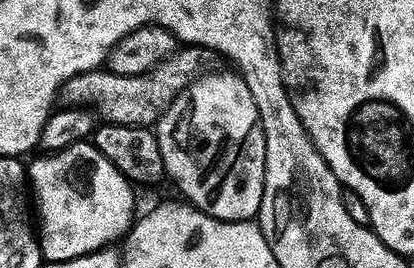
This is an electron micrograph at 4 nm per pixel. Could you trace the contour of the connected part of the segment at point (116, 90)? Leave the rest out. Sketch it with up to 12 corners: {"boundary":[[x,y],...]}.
{"boundary":[[183,47],[140,77],[78,73],[64,106],[109,125],[158,126],[208,68]]}

